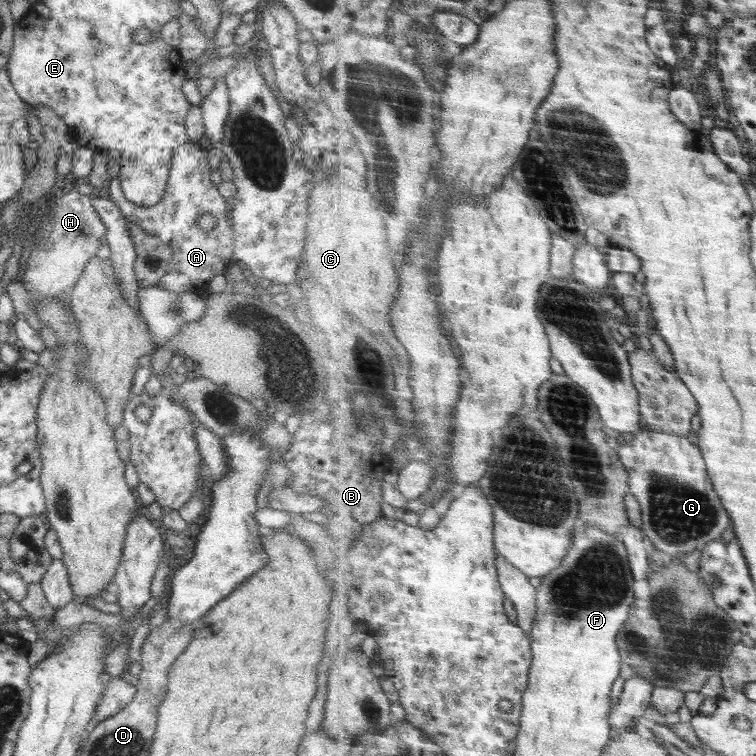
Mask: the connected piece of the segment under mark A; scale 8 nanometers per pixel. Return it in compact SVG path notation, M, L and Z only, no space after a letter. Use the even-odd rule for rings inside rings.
M190 141L174 147L165 193L163 198L152 206L137 205L126 200L119 178L110 181L110 199L116 203L126 220L157 236L173 252L172 266L158 284L164 290L204 295L210 280L216 274L223 274L230 257L233 256L235 234L226 217L230 211L230 203L210 179L212 166L207 151L205 142ZM203 214L211 214L215 218L216 226L213 229L205 231L200 228L197 220Z

